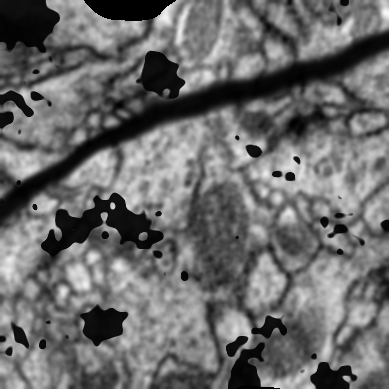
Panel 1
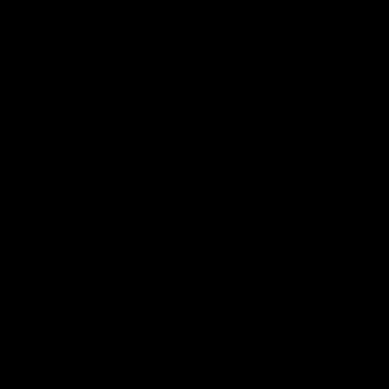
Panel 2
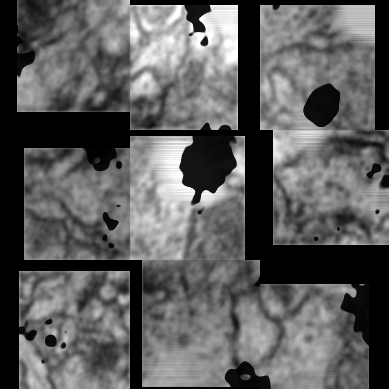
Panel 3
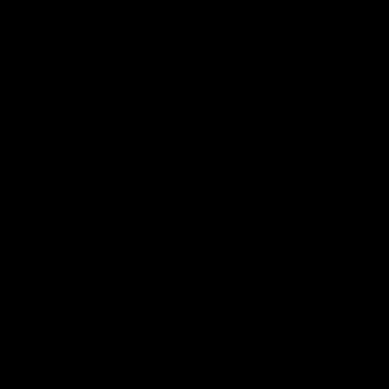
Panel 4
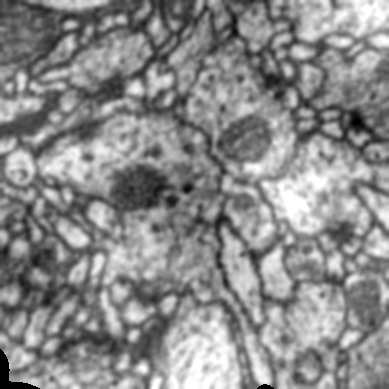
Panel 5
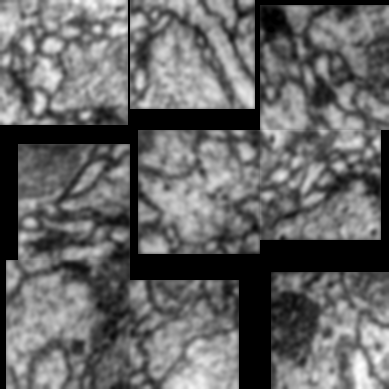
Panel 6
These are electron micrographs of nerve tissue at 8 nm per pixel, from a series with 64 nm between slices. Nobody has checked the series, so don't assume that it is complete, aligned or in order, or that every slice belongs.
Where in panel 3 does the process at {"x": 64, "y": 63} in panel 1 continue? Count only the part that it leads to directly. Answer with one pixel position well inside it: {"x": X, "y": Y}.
{"x": 96, "y": 8}

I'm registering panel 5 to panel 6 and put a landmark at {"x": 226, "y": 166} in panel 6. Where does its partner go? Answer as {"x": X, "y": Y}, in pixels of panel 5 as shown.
{"x": 324, "y": 149}

